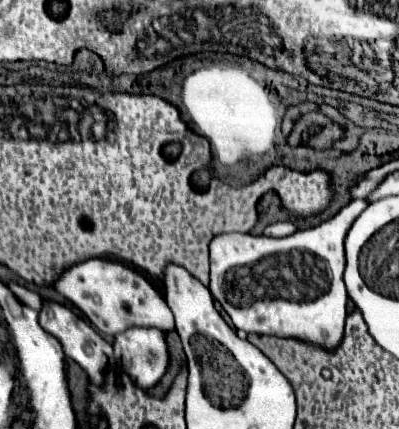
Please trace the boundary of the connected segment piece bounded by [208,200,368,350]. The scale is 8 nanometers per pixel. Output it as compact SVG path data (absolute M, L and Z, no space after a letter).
M352 200L344 206L334 218L322 222L316 228L298 230L286 238L266 238L252 234L220 234L210 242L210 282L209 290L218 301L232 324L244 332L256 334L274 334L274 336L290 336L308 340L312 344L322 344L322 348L332 350L340 344L346 320L346 302L348 292L342 280L342 272L346 268L344 256L344 240L346 232L360 216L360 212L368 206L366 200Z

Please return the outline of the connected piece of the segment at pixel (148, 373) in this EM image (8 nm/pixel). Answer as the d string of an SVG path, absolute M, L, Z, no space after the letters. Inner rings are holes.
M128 328L115 337L113 349L115 355L122 355L122 369L142 390L154 388L170 364L166 332L160 328Z

